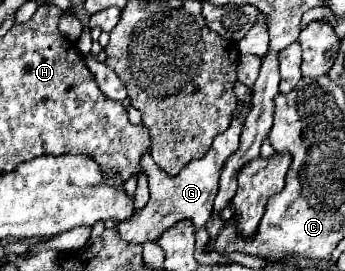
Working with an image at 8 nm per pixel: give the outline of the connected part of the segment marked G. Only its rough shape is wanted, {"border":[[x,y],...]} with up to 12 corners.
{"border":[[240,124],[218,134],[200,160],[168,176],[144,152],[150,200],[116,232],[158,240],[190,218],[202,228]]}

